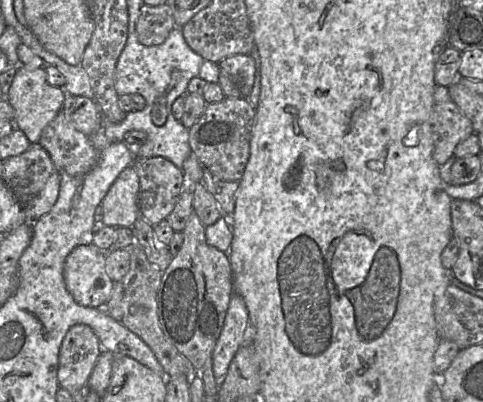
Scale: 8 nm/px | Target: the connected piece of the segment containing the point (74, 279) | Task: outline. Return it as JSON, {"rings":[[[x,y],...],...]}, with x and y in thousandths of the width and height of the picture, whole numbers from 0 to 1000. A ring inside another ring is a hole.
{"rings":[[[172,600],[139,637],[133,701],[161,756],[215,766],[226,749],[236,701],[222,677],[219,629],[190,602]]]}

